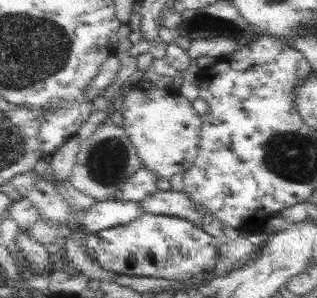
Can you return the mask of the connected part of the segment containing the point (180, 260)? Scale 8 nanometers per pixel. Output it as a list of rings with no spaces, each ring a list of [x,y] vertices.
[[[144,214],[132,219],[128,225],[87,235],[84,241],[84,254],[95,261],[99,268],[118,275],[197,282],[216,267],[220,257],[220,243],[216,237],[182,217]]]

